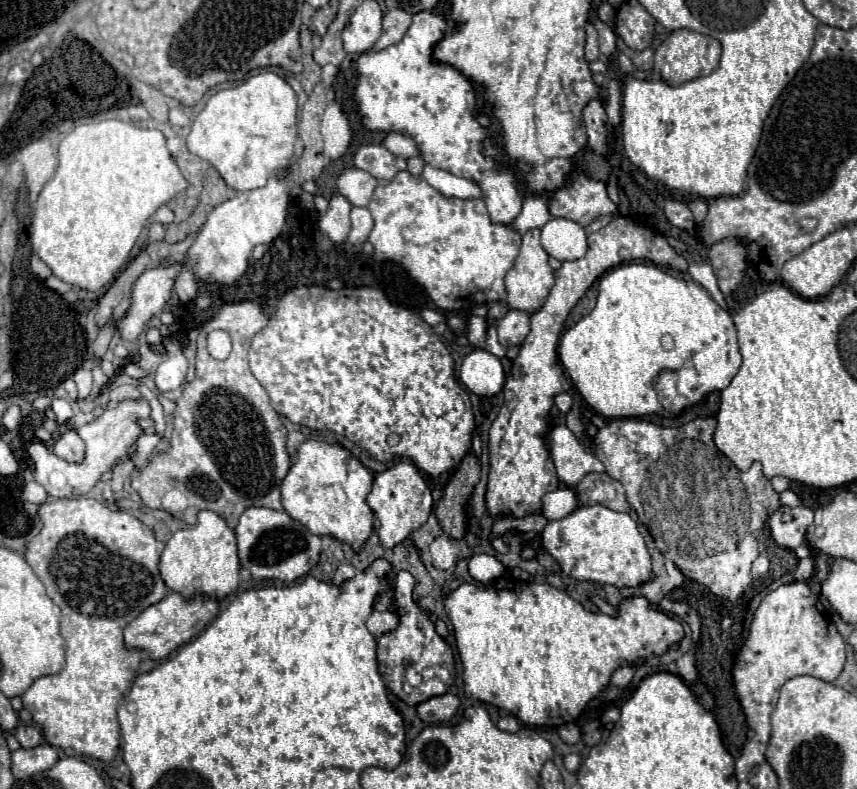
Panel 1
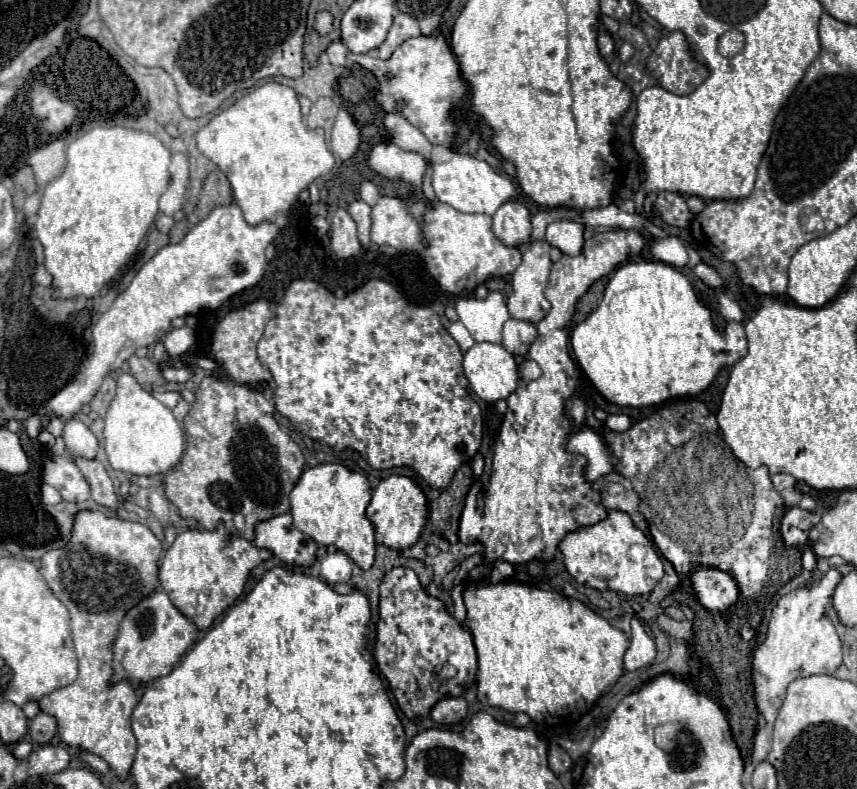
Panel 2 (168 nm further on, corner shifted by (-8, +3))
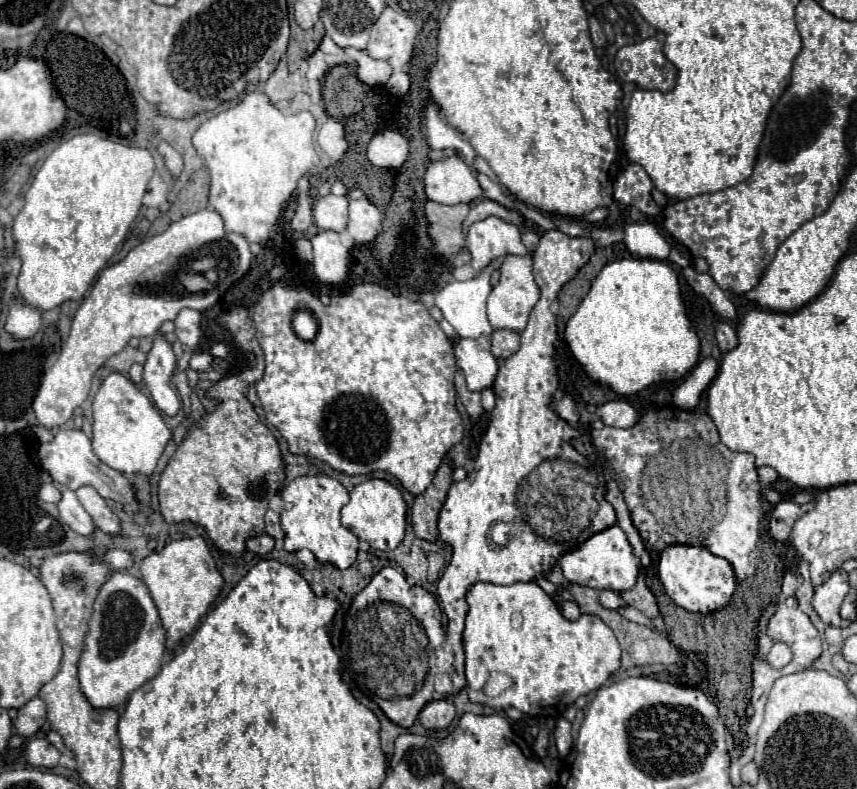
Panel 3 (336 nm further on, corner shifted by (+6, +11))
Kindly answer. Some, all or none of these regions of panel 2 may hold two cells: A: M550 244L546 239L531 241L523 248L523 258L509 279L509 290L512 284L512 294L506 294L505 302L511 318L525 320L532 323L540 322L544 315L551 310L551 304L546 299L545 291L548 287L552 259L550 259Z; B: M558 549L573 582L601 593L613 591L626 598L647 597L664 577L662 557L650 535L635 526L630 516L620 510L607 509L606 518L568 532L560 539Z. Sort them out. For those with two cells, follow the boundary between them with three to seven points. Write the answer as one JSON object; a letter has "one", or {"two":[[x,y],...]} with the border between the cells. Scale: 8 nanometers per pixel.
{"A":"one","B":"one"}

